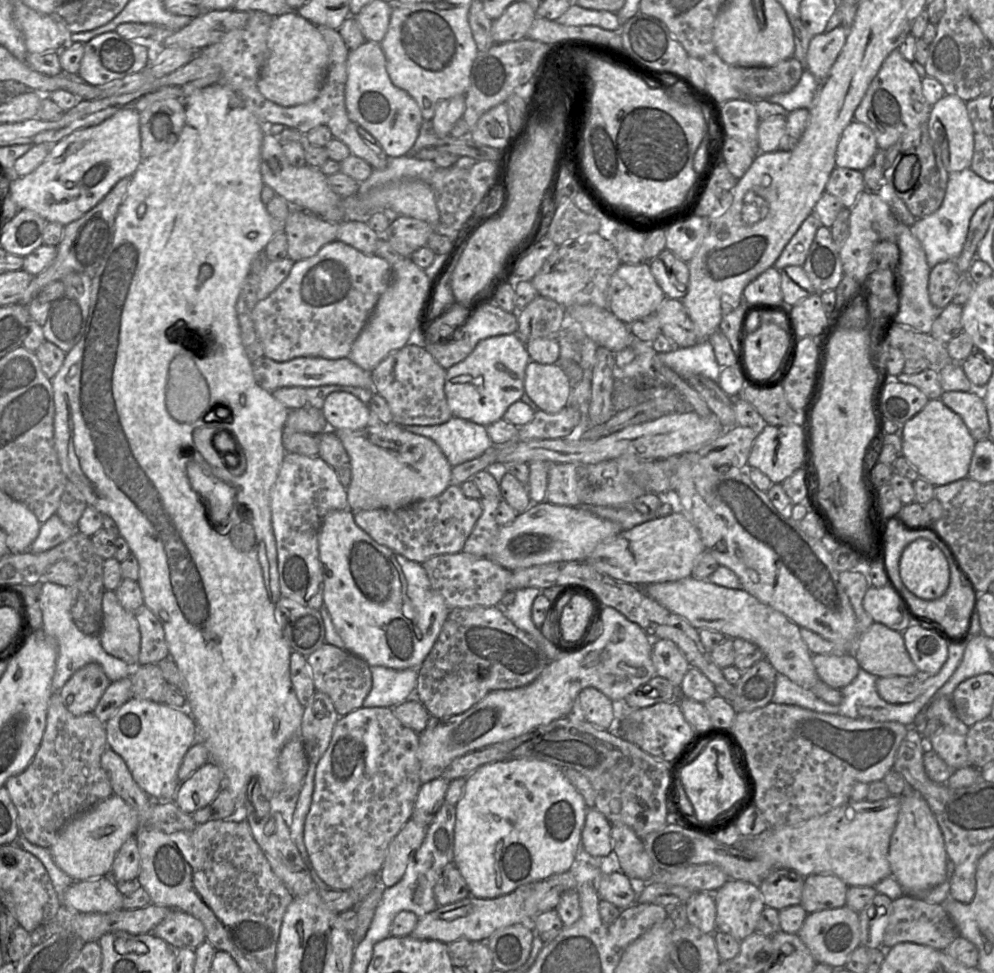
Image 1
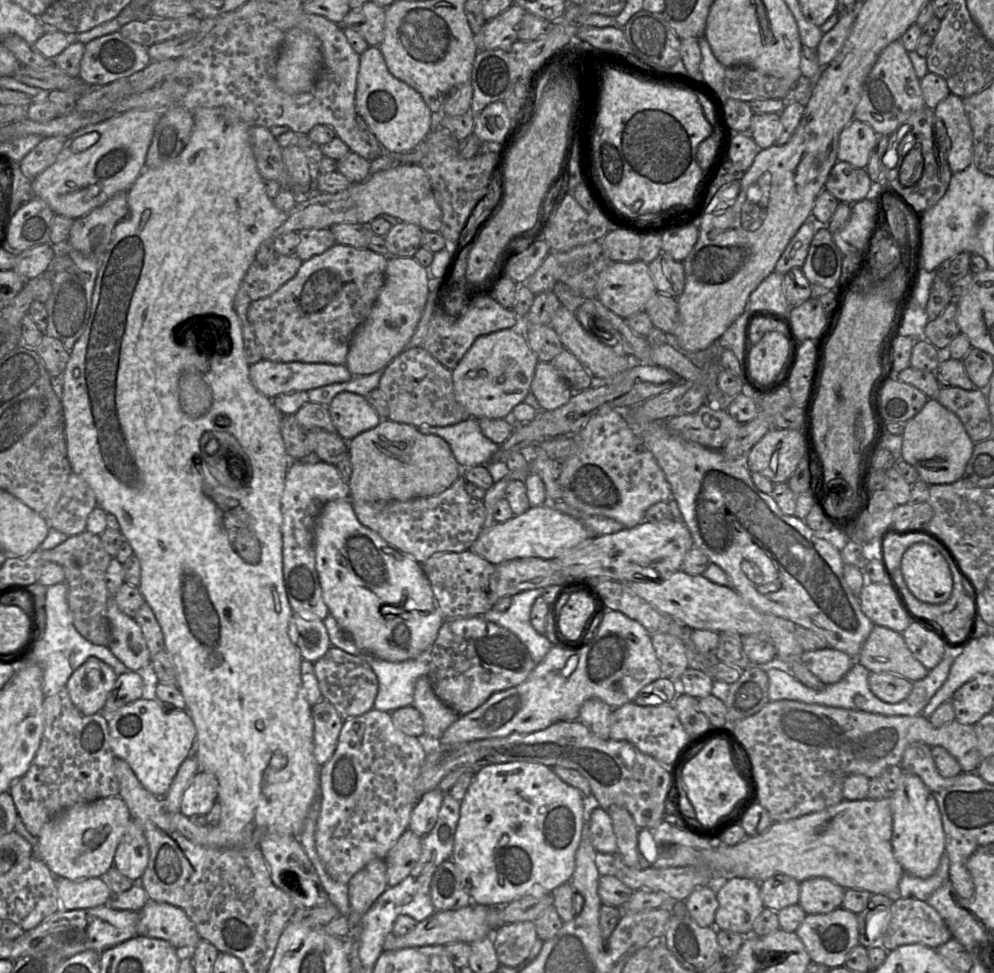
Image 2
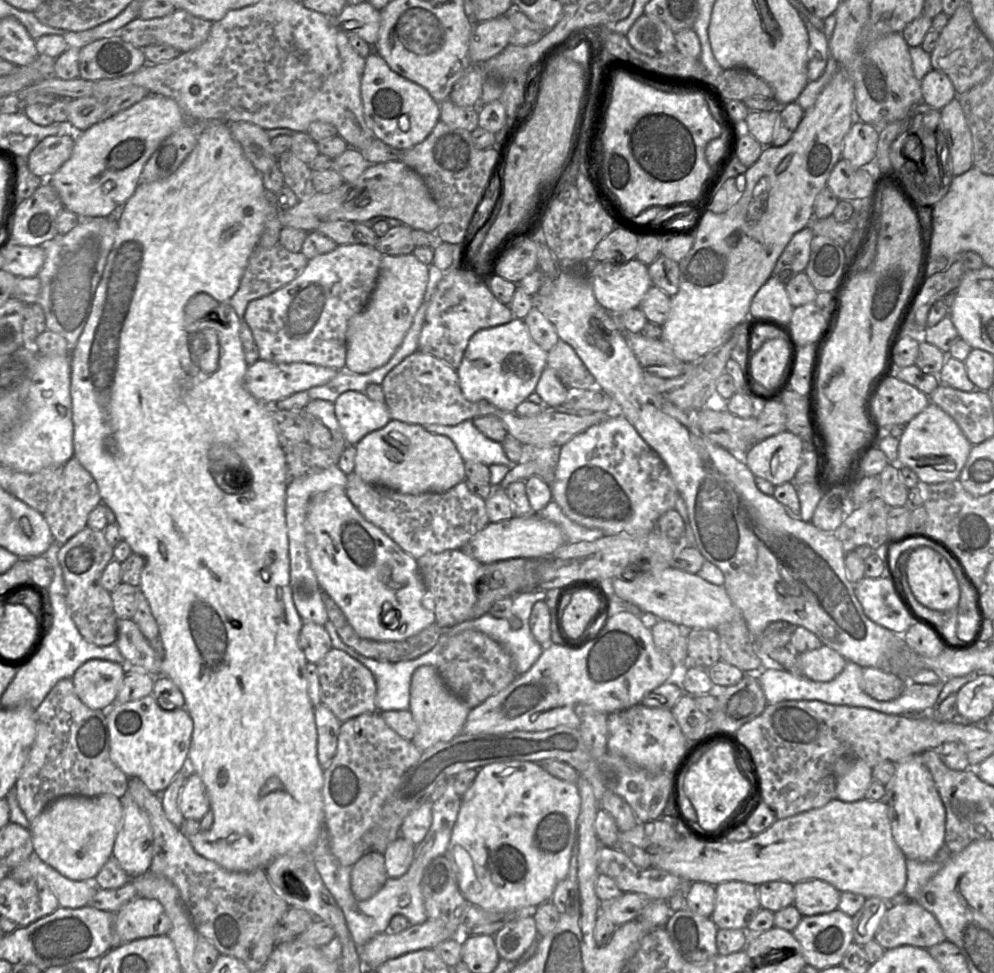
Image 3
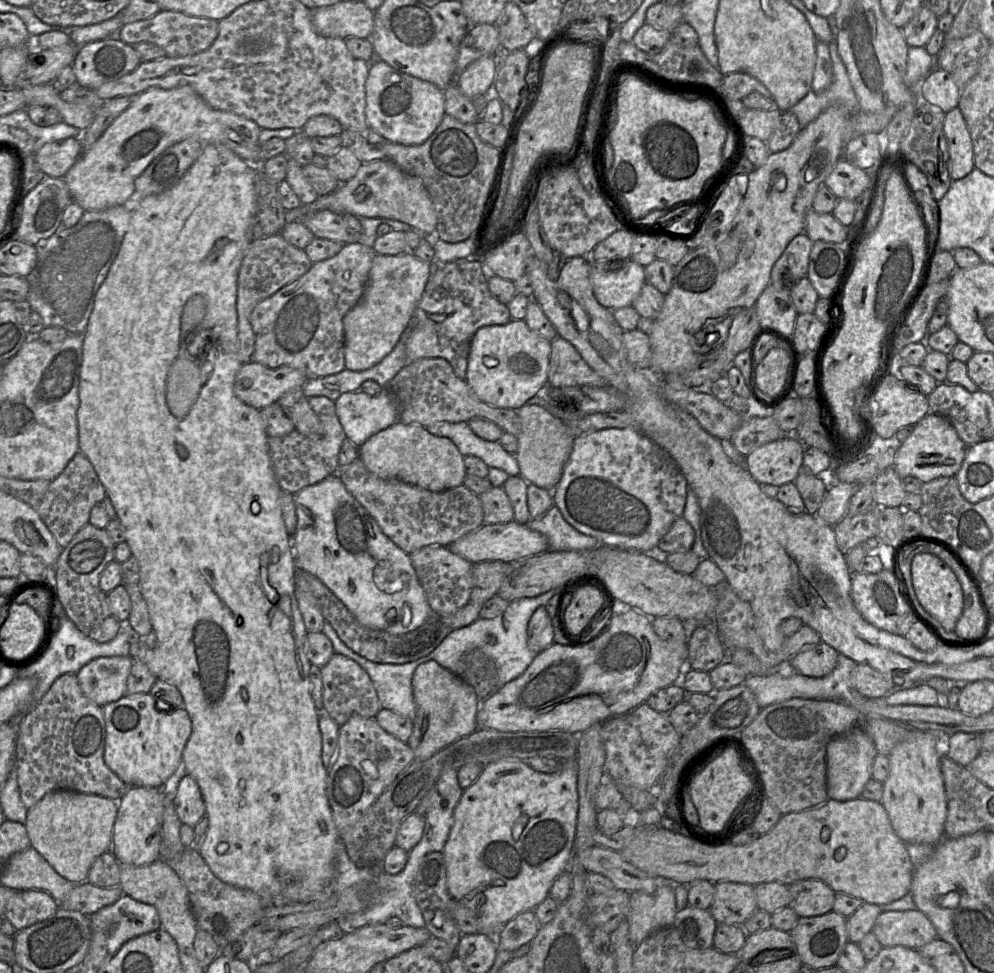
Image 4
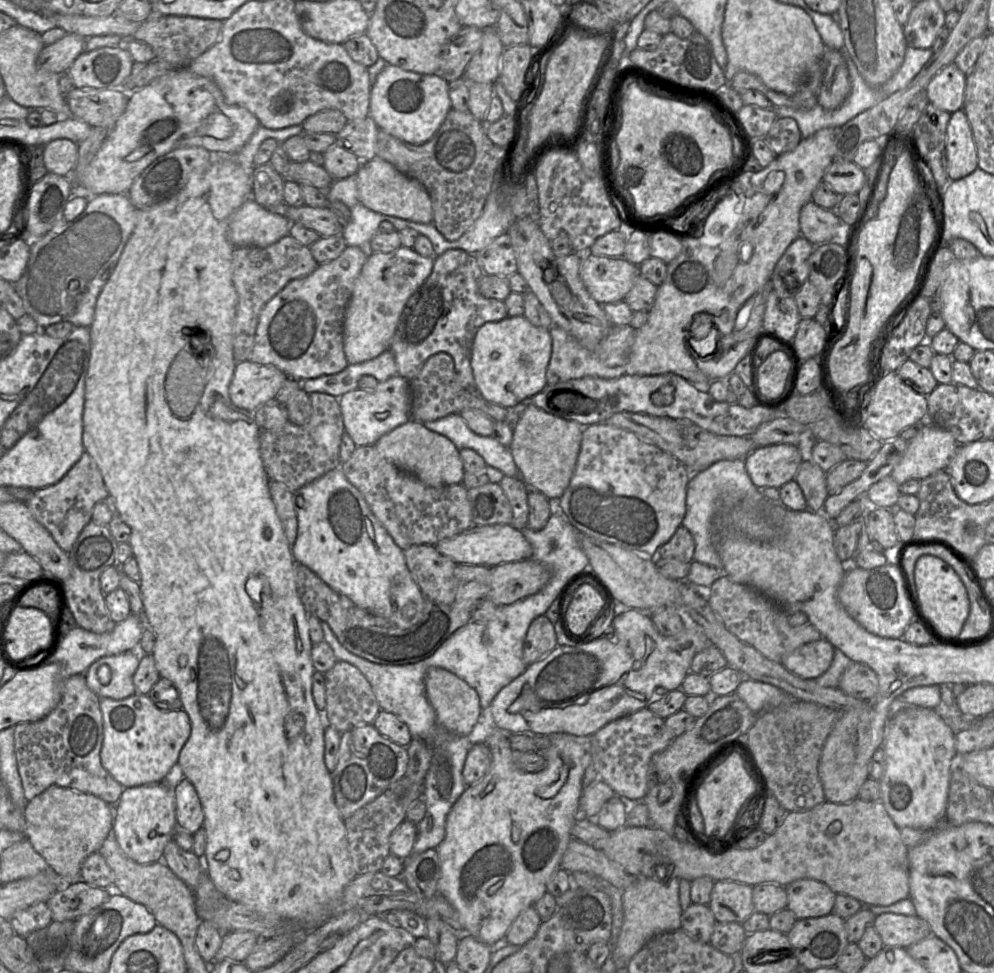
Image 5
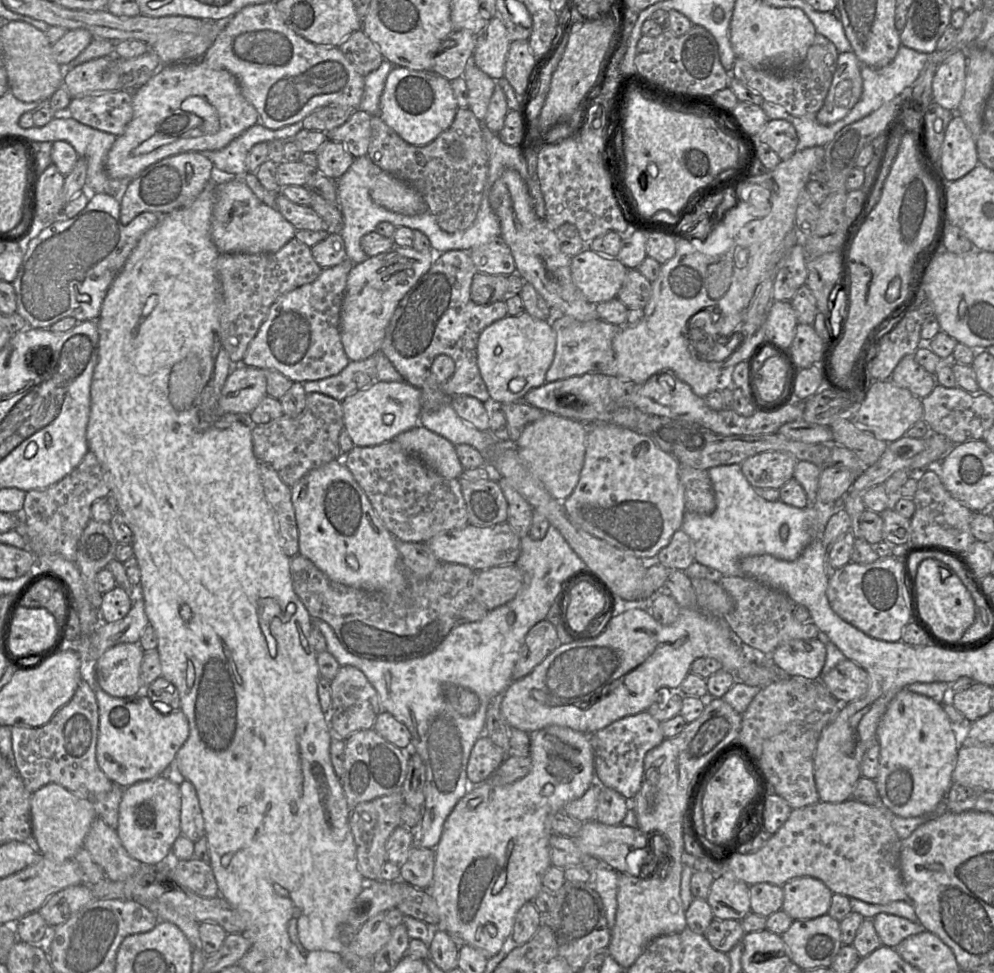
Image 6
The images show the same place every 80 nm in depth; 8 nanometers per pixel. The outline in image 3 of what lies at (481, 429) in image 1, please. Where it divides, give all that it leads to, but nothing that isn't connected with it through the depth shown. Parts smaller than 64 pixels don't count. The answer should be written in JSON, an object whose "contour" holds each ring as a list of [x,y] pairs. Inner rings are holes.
{"contour":[[[472,420],[453,426],[431,424],[423,427],[432,434],[451,439],[465,462],[474,461],[487,466],[500,464],[510,468],[514,465],[506,456],[502,444],[482,434]]]}

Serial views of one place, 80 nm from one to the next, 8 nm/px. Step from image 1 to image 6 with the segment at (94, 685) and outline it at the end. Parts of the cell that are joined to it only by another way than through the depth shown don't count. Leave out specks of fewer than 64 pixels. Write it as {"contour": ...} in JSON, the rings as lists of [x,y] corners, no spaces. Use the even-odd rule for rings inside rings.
{"contour":[[[121,643],[109,648],[95,663],[99,687],[116,698],[130,698],[143,692],[140,671],[144,654],[139,643]]]}

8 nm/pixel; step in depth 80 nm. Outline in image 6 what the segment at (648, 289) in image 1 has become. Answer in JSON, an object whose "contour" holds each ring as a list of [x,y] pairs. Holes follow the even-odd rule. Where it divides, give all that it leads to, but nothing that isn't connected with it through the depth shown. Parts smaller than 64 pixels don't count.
{"contour":[[[587,247],[571,258],[573,282],[593,304],[617,298],[628,271],[617,257],[602,256]]]}

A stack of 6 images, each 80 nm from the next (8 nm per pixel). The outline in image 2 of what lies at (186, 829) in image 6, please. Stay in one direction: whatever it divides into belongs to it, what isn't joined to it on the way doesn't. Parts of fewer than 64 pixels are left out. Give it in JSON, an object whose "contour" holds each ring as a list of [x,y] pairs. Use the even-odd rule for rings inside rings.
{"contour":[[[198,771],[183,793],[181,813],[188,818],[206,816],[218,801],[218,784],[213,774]]]}

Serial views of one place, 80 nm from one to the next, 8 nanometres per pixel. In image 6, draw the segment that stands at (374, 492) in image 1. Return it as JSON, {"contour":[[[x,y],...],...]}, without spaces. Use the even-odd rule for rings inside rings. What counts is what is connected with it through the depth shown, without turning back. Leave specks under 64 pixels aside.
{"contour":[[[417,425],[393,440],[401,448],[419,458],[428,468],[446,479],[459,479],[464,468],[455,446],[446,438]]]}

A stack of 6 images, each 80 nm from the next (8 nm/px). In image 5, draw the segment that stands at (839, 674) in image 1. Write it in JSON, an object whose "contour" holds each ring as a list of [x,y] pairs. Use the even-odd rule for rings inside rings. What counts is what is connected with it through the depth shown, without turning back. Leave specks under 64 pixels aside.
{"contour":[[[826,639],[809,642],[784,656],[781,664],[802,679],[815,679],[830,667],[835,647]]]}

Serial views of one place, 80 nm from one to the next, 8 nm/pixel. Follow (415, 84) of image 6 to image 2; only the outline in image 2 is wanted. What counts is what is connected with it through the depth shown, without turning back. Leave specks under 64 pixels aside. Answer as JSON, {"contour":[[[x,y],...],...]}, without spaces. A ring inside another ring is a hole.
{"contour":[[[369,46],[360,55],[355,95],[356,111],[364,119],[369,129],[389,153],[406,153],[425,139],[432,125],[432,111],[422,95],[405,82],[394,77],[388,70],[384,56],[378,46]]]}

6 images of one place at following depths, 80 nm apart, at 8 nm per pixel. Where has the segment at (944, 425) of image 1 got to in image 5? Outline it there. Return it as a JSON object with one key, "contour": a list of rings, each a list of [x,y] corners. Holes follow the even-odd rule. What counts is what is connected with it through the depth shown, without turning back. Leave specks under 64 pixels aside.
{"contour":[[[930,422],[908,441],[907,449],[890,476],[899,484],[910,479],[923,480],[939,470],[945,470],[958,442],[948,431]]]}

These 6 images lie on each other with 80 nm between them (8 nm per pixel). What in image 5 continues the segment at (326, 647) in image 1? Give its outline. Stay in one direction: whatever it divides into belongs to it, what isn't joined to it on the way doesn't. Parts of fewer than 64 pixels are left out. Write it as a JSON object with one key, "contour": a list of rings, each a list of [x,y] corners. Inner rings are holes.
{"contour":[[[337,661],[324,673],[326,690],[326,707],[323,716],[326,724],[343,733],[355,726],[372,724],[380,711],[380,706],[372,691],[371,685],[354,665],[346,661]]]}

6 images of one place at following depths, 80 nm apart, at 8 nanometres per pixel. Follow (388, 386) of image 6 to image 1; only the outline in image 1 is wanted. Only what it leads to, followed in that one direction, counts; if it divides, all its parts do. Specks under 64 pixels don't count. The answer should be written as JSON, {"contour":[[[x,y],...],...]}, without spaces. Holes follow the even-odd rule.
{"contour":[[[344,391],[330,393],[325,398],[321,411],[329,428],[333,430],[359,430],[374,419],[367,404]]]}

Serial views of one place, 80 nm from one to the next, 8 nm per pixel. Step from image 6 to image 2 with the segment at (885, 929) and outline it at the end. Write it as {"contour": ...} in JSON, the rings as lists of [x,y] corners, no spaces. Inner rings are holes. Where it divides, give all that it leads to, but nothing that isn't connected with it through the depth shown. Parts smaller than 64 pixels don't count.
{"contour":[[[900,898],[891,903],[891,920],[877,945],[886,951],[905,944],[923,944],[936,949],[952,938],[952,934],[939,913],[926,901],[916,898]]]}

